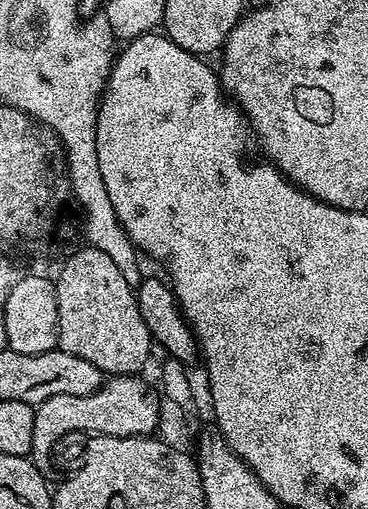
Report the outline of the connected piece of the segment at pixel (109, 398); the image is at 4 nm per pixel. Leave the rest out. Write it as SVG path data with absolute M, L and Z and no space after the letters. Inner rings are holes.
M114 375L86 397L59 395L39 404L34 417L32 464L42 470L46 466L48 451L52 451L52 443L56 443L56 435L64 435L64 431L72 431L72 427L81 427L88 435L151 436L159 425L162 403L157 392L152 392L142 380L140 375Z

